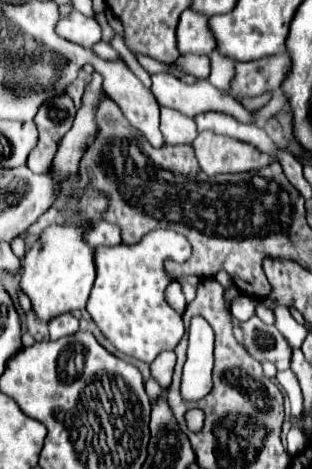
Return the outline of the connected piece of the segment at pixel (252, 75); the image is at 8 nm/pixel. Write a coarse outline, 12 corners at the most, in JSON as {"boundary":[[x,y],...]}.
{"boundary":[[287,52],[235,60],[227,94],[235,100],[271,94],[291,70]]}

